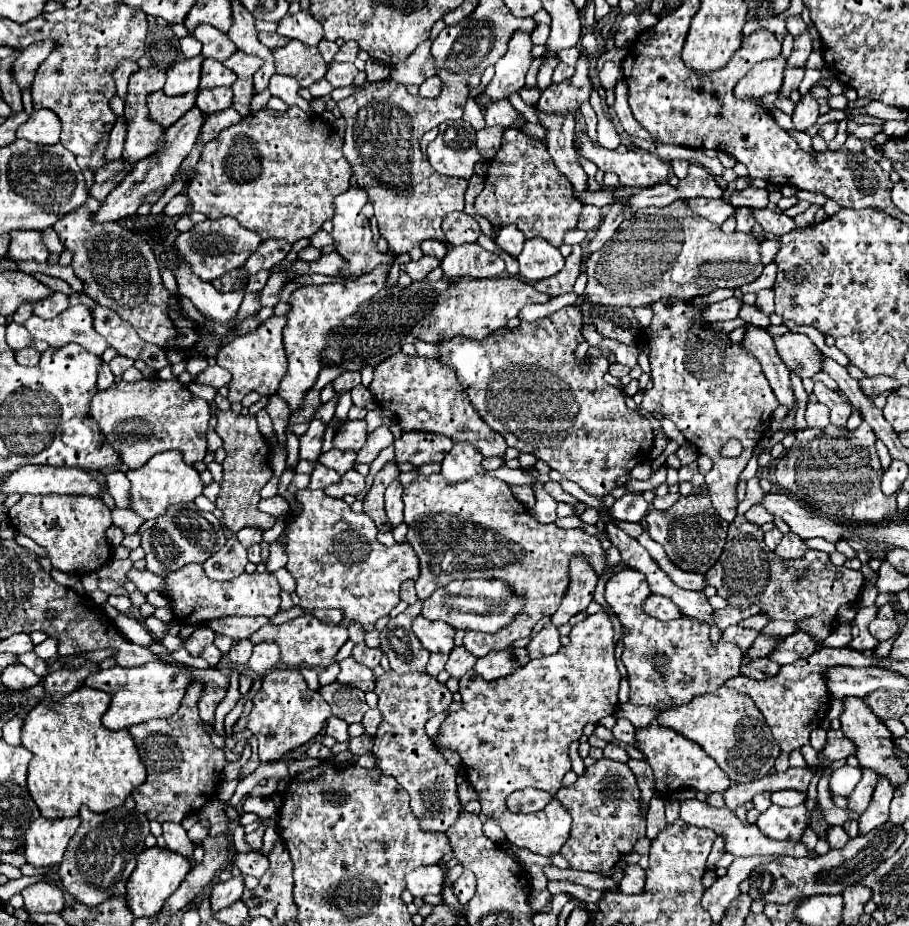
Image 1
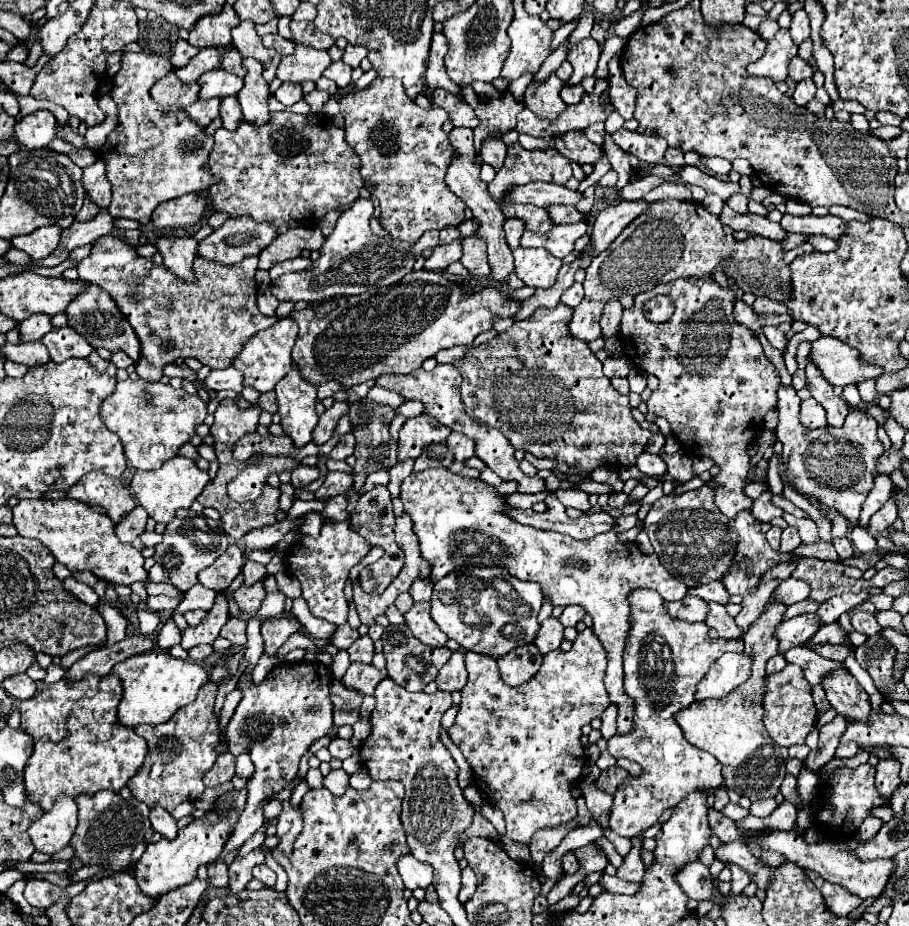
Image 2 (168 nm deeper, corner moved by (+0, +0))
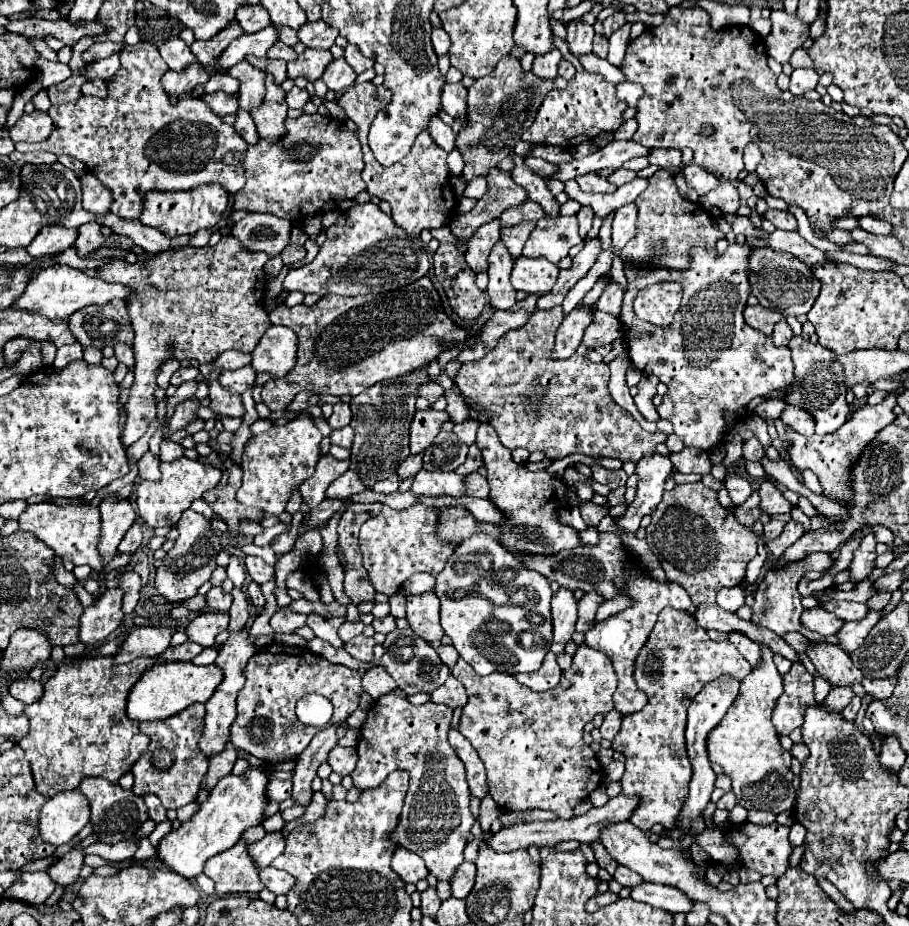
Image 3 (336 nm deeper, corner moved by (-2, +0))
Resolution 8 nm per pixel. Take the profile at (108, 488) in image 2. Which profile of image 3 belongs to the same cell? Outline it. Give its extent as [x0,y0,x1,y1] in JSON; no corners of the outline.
[100,496,136,562]

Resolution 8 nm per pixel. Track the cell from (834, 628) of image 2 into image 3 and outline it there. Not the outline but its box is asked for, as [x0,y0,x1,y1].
[838,610,882,654]

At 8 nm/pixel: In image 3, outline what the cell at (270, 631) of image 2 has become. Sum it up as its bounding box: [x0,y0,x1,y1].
[270,608,306,634]

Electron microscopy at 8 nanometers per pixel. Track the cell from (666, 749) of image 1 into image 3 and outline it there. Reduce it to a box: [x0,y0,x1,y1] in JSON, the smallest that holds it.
[612,608,752,832]

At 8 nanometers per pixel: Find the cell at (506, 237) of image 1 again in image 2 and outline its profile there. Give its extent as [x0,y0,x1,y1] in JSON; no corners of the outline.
[504,218,524,250]

